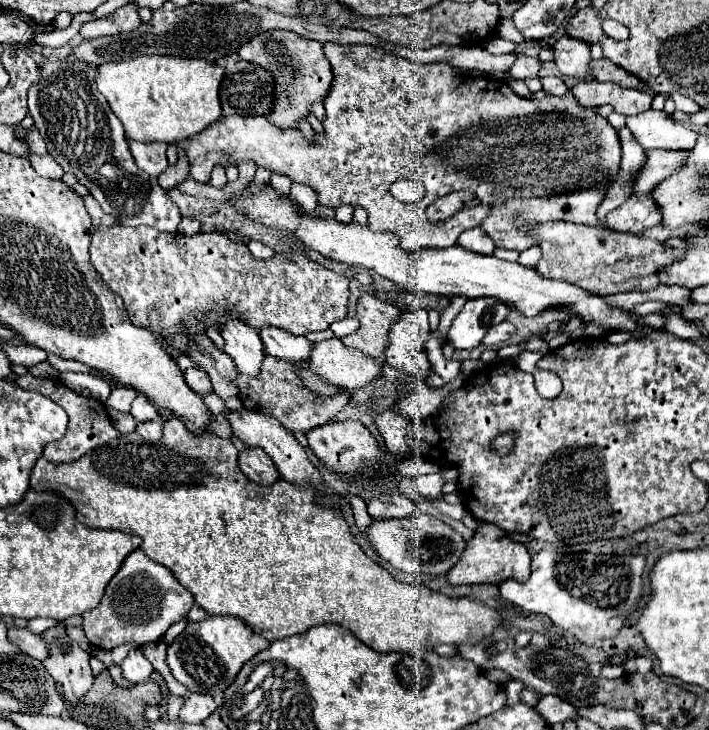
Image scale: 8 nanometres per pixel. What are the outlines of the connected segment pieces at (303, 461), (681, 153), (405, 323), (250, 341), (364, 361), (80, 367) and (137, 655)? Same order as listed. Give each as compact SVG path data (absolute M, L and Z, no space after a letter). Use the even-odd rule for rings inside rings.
M227 410L227 412L223 414L223 418L229 422L233 434L235 434L241 442L245 442L247 446L261 446L261 448L269 454L269 458L275 462L279 474L281 474L285 480L289 480L289 482L293 482L293 484L299 484L299 482L309 480L309 482L313 484L313 488L315 488L319 494L323 494L323 486L321 486L321 480L323 480L323 478L321 478L321 474L317 472L317 468L309 462L305 448L303 448L303 446L295 440L295 436L293 436L289 430L285 430L285 426L281 426L275 418L271 418L271 416L267 416L267 414L261 414L261 412L251 412L251 410L241 410L241 412L237 412L237 410Z
M647 150L647 166L641 170L633 194L647 194L685 166L689 160L689 150Z
M417 308L415 312L401 312L387 332L387 364L415 376L419 382L425 382L425 378L431 374L431 364L423 352L427 334L427 310Z
M229 312L227 322L221 324L221 336L225 340L223 352L227 352L239 372L257 376L263 360L263 342L259 338L259 332L255 328L247 328L237 316Z
M339 338L315 342L309 358L307 370L335 386L353 390L381 376L381 364L377 358L343 346Z
M49 354L47 362L49 362L51 366L55 366L59 372L91 372L93 376L101 376L101 372L93 372L91 368L85 368L85 364L77 364L77 362L73 362L73 360L63 360L63 358L53 356L53 354Z
M131 650L125 660L121 662L121 670L123 670L123 676L129 680L129 682L145 682L149 680L151 672L153 672L153 666L149 664L149 660L143 656L141 650Z

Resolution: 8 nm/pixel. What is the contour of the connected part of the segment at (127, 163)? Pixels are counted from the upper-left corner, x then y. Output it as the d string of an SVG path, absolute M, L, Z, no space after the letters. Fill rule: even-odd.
M49 58L39 68L41 68L41 80L29 88L27 100L35 128L39 130L39 134L47 144L47 154L63 168L63 172L75 174L77 180L83 186L87 186L89 192L97 198L101 208L107 214L115 216L121 224L133 228L153 226L161 232L177 232L177 226L181 222L179 208L173 200L169 202L169 194L157 184L157 178L141 170L137 172L121 122L117 120L117 116L113 116L105 96L97 92L95 86L97 68L93 68L93 64L81 64L81 60L59 60L59 58Z

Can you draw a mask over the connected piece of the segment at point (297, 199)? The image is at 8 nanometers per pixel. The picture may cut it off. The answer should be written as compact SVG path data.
M293 184L291 186L289 198L295 204L299 204L303 210L307 210L307 212L313 212L317 208L317 194L313 190L309 190L309 188L303 188L301 184Z

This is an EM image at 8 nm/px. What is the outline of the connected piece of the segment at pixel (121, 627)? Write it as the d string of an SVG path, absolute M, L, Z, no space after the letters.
M135 550L109 582L99 606L83 614L83 630L89 642L103 650L129 642L145 646L161 640L171 624L187 620L193 604L193 594L175 580L173 572L149 560L141 550Z

